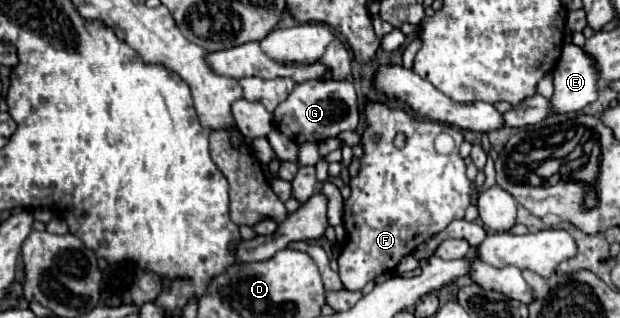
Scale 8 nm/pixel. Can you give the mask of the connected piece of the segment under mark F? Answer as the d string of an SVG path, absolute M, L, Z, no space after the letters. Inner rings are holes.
M365 100L363 114L365 114L365 130L361 136L361 146L363 146L361 168L357 176L349 180L351 196L343 204L343 226L347 238L339 254L339 276L347 290L361 290L369 280L375 280L375 276L389 274L391 270L395 270L405 256L417 250L417 246L429 242L439 232L443 232L451 220L463 218L471 202L471 180L467 178L465 162L459 156L463 134L457 128L431 120L415 120L401 108L389 108L387 104L373 100ZM445 130L455 138L455 150L447 156L435 152L433 148L435 136ZM397 132L403 132L407 136L407 144L401 150L393 146L393 138L395 138L393 134ZM375 134L381 134L377 144L375 144Z

